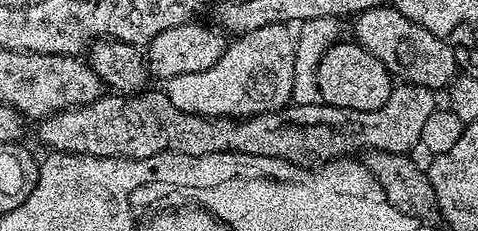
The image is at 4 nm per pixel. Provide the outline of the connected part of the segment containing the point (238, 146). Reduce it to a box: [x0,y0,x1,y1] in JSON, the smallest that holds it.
[38,84,437,164]

